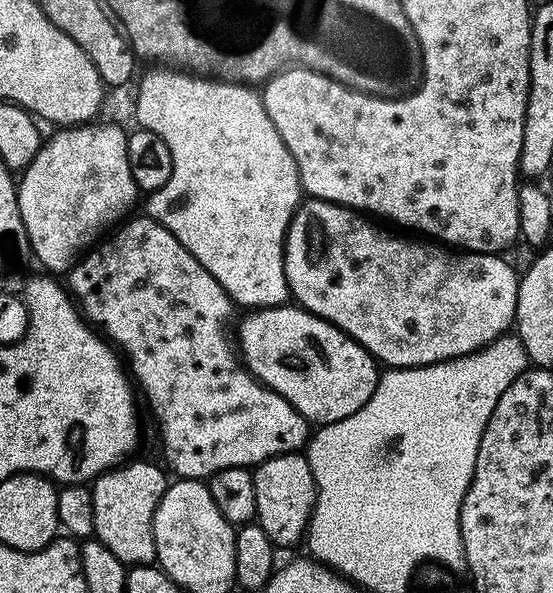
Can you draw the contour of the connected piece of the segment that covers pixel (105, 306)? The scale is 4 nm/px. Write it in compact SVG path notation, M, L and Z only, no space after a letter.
M147 214L135 216L133 215L127 222L121 223L111 235L101 239L95 247L85 252L72 265L72 269L66 273L66 287L72 299L76 301L84 319L99 329L122 353L123 359L126 361L127 371L142 393L143 403L144 400L148 403L148 408L152 411L153 418L156 419L156 432L160 435L160 448L164 451L165 461L163 460L163 463L169 469L172 467L176 471L177 477L185 480L207 481L216 472L230 467L251 469L253 466L263 463L264 460L272 459L275 456L299 453L310 439L309 421L305 420L304 415L293 404L286 402L284 396L264 387L248 371L247 367L242 366L233 333L232 336L228 333L228 319L235 312L238 312L237 305L232 303L226 290L222 290L222 286L218 286L218 278L214 278L214 274L210 274L210 270L206 270L206 266L202 266L202 262L198 262L198 258L194 258L194 254L190 254L190 250L186 250L186 246L182 246L182 242L178 242L178 238L174 238L174 234L170 234L170 230L166 230L166 226L162 226Z

